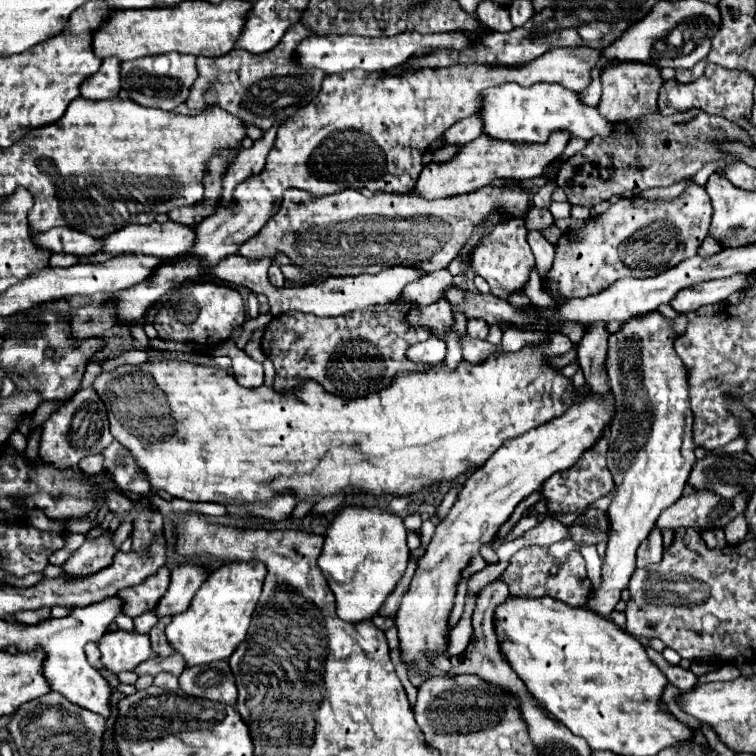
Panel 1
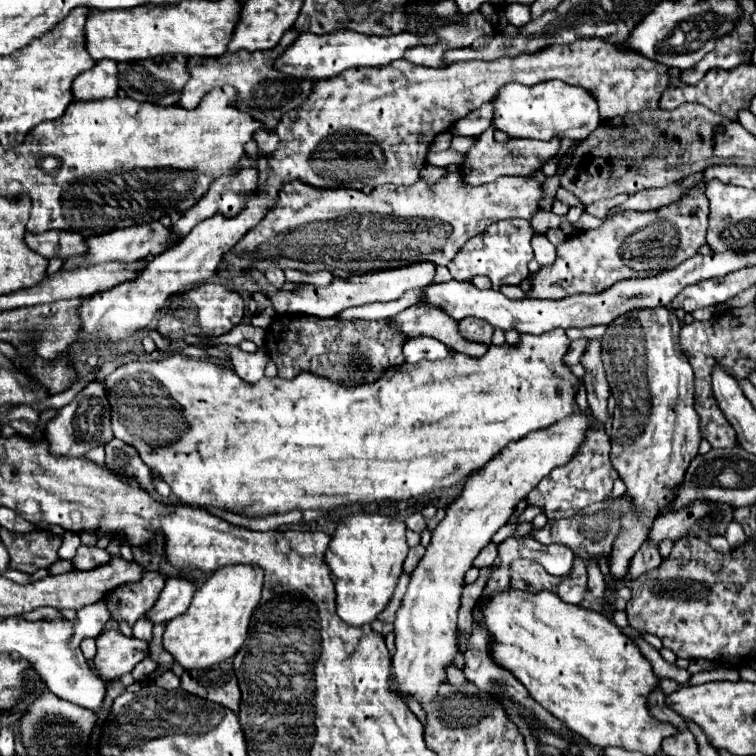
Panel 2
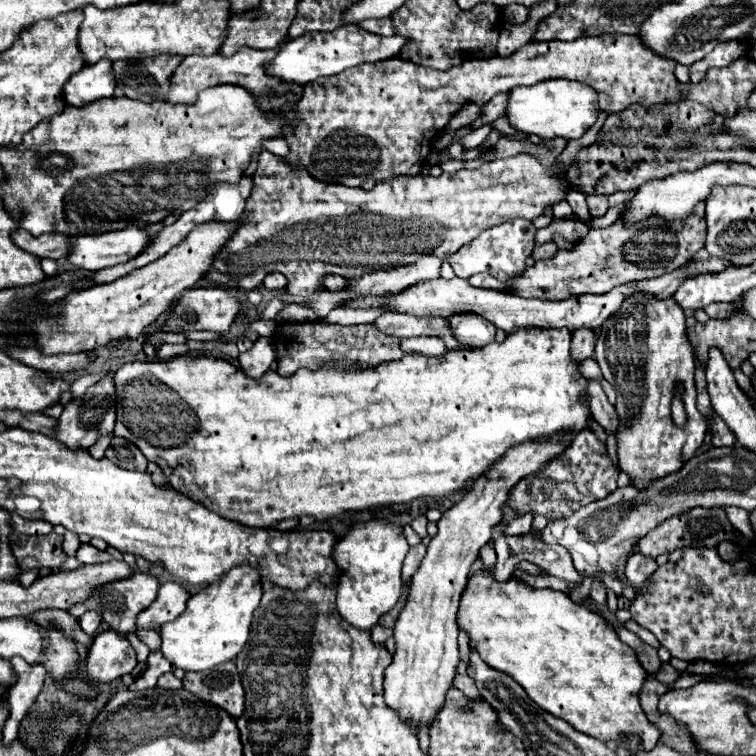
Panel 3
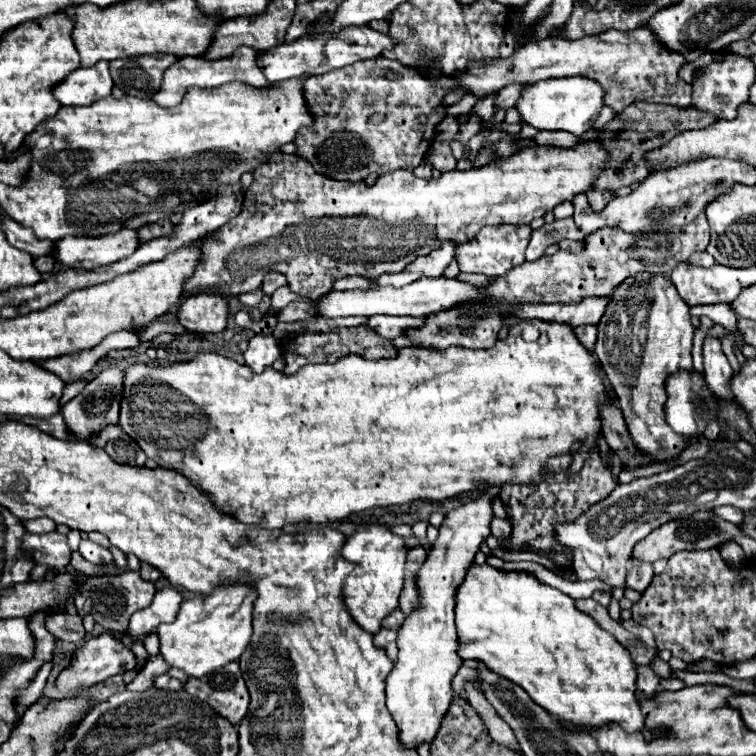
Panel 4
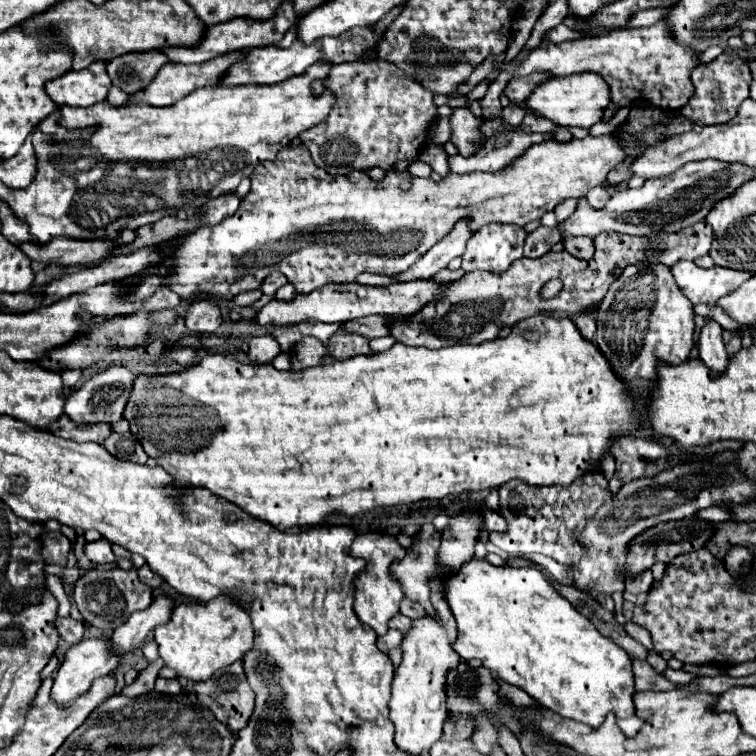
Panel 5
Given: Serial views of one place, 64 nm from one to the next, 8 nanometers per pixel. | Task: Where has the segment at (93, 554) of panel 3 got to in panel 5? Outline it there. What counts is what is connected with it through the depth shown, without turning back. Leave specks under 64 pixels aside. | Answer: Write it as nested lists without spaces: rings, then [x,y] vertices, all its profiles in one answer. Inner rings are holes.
[[[106,540],[86,542],[84,544],[84,554],[96,564],[112,564],[116,560],[116,556],[112,552],[112,546]]]

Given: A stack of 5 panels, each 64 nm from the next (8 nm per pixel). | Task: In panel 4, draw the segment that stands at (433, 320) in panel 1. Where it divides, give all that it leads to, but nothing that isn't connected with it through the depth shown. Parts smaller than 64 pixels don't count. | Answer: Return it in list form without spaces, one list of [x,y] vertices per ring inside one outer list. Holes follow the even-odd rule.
[[[372,316],[368,326],[376,330],[384,338],[402,336],[406,330],[416,330],[424,326],[424,318],[410,318],[410,316]]]

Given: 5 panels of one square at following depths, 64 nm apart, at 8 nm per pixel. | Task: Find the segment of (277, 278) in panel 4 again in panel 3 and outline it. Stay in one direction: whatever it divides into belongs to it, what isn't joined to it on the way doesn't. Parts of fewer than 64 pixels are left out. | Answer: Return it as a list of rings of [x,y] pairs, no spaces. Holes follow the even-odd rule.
[[[268,272],[266,278],[264,278],[264,288],[266,290],[284,290],[286,278],[280,272]]]

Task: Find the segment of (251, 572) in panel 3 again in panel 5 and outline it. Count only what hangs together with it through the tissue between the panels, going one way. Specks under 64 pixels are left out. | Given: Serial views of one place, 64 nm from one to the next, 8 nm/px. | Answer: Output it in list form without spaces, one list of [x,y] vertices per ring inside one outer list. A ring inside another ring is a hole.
[[[216,596],[216,600],[210,600],[208,604],[188,602],[176,606],[172,620],[156,626],[154,640],[160,646],[160,658],[166,662],[166,666],[174,668],[178,676],[200,682],[208,680],[216,670],[240,660],[244,652],[252,648],[254,628],[248,620],[248,612],[244,612],[234,598]]]

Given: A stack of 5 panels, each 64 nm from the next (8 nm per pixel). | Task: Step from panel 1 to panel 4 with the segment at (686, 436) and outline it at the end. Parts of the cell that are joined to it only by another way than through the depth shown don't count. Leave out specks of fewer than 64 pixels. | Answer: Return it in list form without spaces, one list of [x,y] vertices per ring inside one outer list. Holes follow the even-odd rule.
[[[662,274],[644,284],[630,278],[614,288],[612,296],[614,300],[598,324],[594,354],[618,396],[618,408],[624,414],[636,452],[648,458],[654,456],[656,462],[672,462],[690,446],[690,440],[672,432],[664,420],[664,404],[668,396],[666,378],[680,370],[694,370],[690,354],[694,326],[690,322],[688,304],[678,296],[674,284]]]

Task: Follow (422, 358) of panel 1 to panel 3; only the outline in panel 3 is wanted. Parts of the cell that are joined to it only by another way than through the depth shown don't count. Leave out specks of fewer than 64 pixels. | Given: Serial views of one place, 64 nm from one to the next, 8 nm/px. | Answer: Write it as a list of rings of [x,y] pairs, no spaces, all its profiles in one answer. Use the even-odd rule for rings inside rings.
[[[429,336],[403,338],[400,348],[403,352],[418,352],[428,357],[442,356],[446,351],[441,338]]]

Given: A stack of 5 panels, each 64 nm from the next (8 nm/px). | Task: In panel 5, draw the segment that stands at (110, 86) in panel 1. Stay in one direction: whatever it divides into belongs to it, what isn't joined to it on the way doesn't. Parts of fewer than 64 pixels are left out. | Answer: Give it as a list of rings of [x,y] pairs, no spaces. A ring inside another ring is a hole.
[[[94,62],[86,70],[70,70],[46,84],[48,96],[58,106],[92,106],[106,100],[112,82],[104,62]]]

